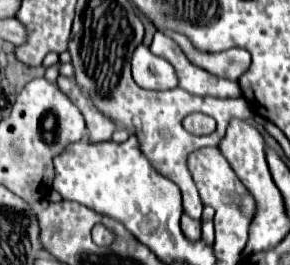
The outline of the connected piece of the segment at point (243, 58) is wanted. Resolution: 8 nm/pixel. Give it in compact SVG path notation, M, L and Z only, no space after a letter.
M175 33L173 41L179 43L179 47L183 49L183 53L187 55L187 59L201 67L203 71L221 77L221 79L229 79L229 81L237 81L239 75L243 75L248 70L251 63L251 56L245 49L229 49L229 51L221 51L221 53L201 53L197 51L187 37Z

